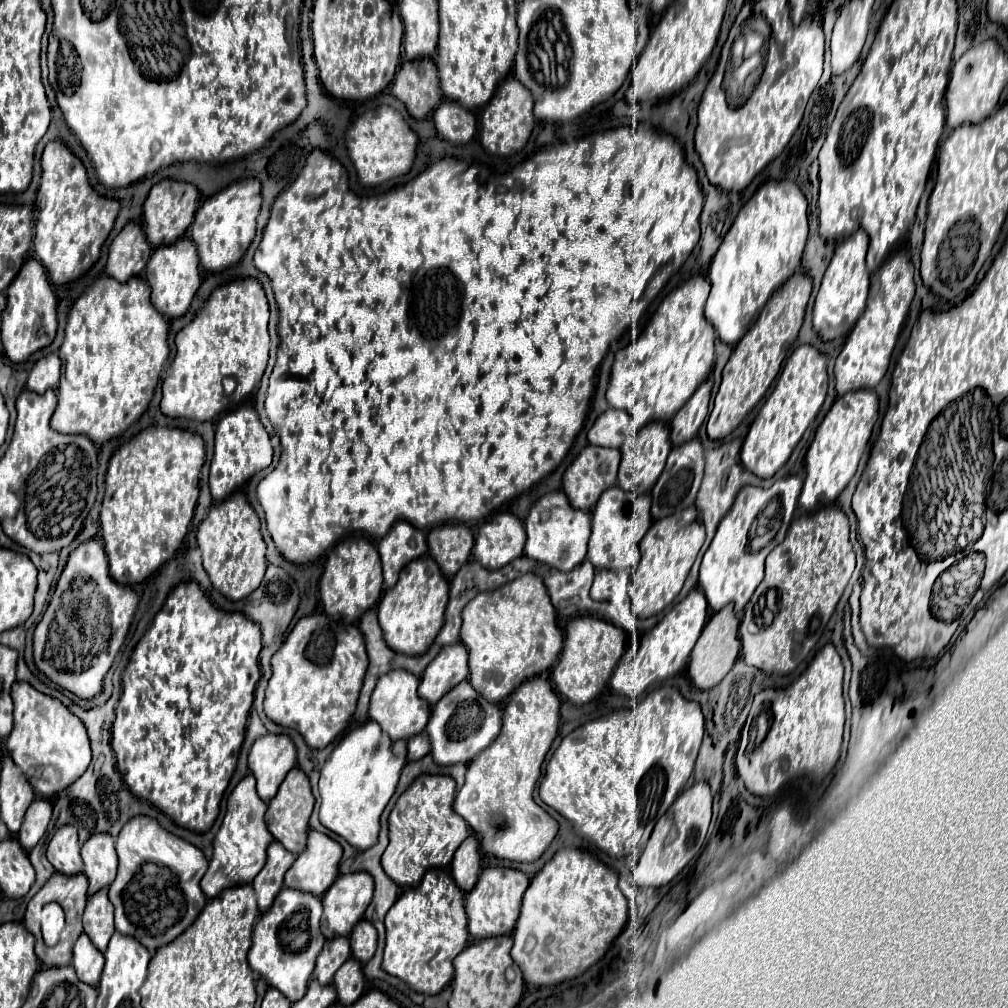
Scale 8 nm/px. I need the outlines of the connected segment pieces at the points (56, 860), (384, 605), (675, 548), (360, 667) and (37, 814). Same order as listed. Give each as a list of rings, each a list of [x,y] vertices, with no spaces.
[[[65,824],[51,838],[51,842],[47,846],[47,860],[61,874],[67,874],[67,876],[79,874],[79,872],[83,872],[79,848],[81,848],[81,844],[79,844],[75,826]]]
[[[429,554],[419,556],[405,564],[403,570],[399,572],[397,584],[385,590],[377,608],[379,624],[383,628],[387,646],[407,656],[425,654],[435,636],[439,634],[439,630],[443,628],[447,602],[449,602],[449,582]]]
[[[689,506],[687,510],[675,512],[667,518],[655,520],[647,534],[643,536],[639,548],[641,548],[641,562],[631,574],[629,582],[629,598],[631,598],[631,612],[637,618],[649,618],[653,614],[659,614],[665,606],[673,602],[673,598],[679,594],[701,546],[705,542],[705,530],[703,522],[699,518],[699,510],[695,506]]]
[[[325,614],[301,618],[271,658],[273,676],[265,692],[265,714],[303,734],[311,748],[325,748],[349,724],[369,666],[365,638],[355,624],[343,626]]]
[[[35,798],[35,802],[31,802],[31,806],[27,808],[23,826],[19,830],[19,842],[25,852],[31,852],[31,848],[43,838],[43,834],[47,832],[49,820],[51,820],[49,800]]]

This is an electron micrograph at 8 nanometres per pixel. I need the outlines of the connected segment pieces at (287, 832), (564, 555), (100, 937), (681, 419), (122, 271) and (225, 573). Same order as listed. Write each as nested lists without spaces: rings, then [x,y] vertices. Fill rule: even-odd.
[[[293,768],[285,780],[279,786],[279,792],[275,794],[275,798],[269,802],[269,810],[265,814],[265,824],[269,828],[269,832],[275,836],[275,840],[279,840],[289,852],[293,854],[301,854],[305,850],[305,840],[307,840],[307,830],[309,830],[309,816],[313,812],[313,792],[311,792],[311,784],[307,774],[301,768]]]
[[[551,492],[539,498],[531,508],[525,520],[525,532],[527,532],[527,542],[525,542],[523,554],[527,558],[535,562],[543,562],[559,572],[569,572],[587,556],[591,518],[589,518],[589,512],[573,508],[569,498],[563,492]]]
[[[101,888],[93,896],[89,896],[85,914],[83,914],[83,930],[97,946],[97,950],[107,950],[107,942],[115,932],[113,926],[113,906],[107,898],[107,888]]]
[[[707,378],[699,386],[699,390],[695,390],[695,394],[687,400],[687,406],[683,406],[683,410],[679,410],[679,414],[675,414],[675,418],[671,420],[671,442],[673,442],[673,446],[679,446],[679,444],[697,436],[699,426],[703,424],[703,420],[709,414],[711,388],[713,388],[713,380]]]
[[[127,222],[109,246],[109,260],[105,272],[115,280],[125,282],[131,274],[139,276],[151,256],[151,244],[137,222]]]
[[[241,492],[211,506],[207,518],[197,530],[197,544],[203,554],[203,568],[223,596],[241,600],[261,584],[267,566],[265,542],[259,532],[259,518]]]

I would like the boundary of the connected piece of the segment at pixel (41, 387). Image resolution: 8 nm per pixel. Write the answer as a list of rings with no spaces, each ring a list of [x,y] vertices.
[[[47,354],[47,356],[39,358],[29,372],[27,388],[37,394],[43,394],[47,388],[57,386],[59,370],[61,370],[61,360],[57,354]]]

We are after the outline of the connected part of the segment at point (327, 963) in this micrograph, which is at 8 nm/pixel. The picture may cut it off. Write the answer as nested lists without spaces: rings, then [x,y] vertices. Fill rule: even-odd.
[[[345,936],[327,940],[321,954],[317,956],[317,966],[315,966],[313,976],[323,984],[331,984],[335,972],[347,958],[351,958],[351,948]]]

